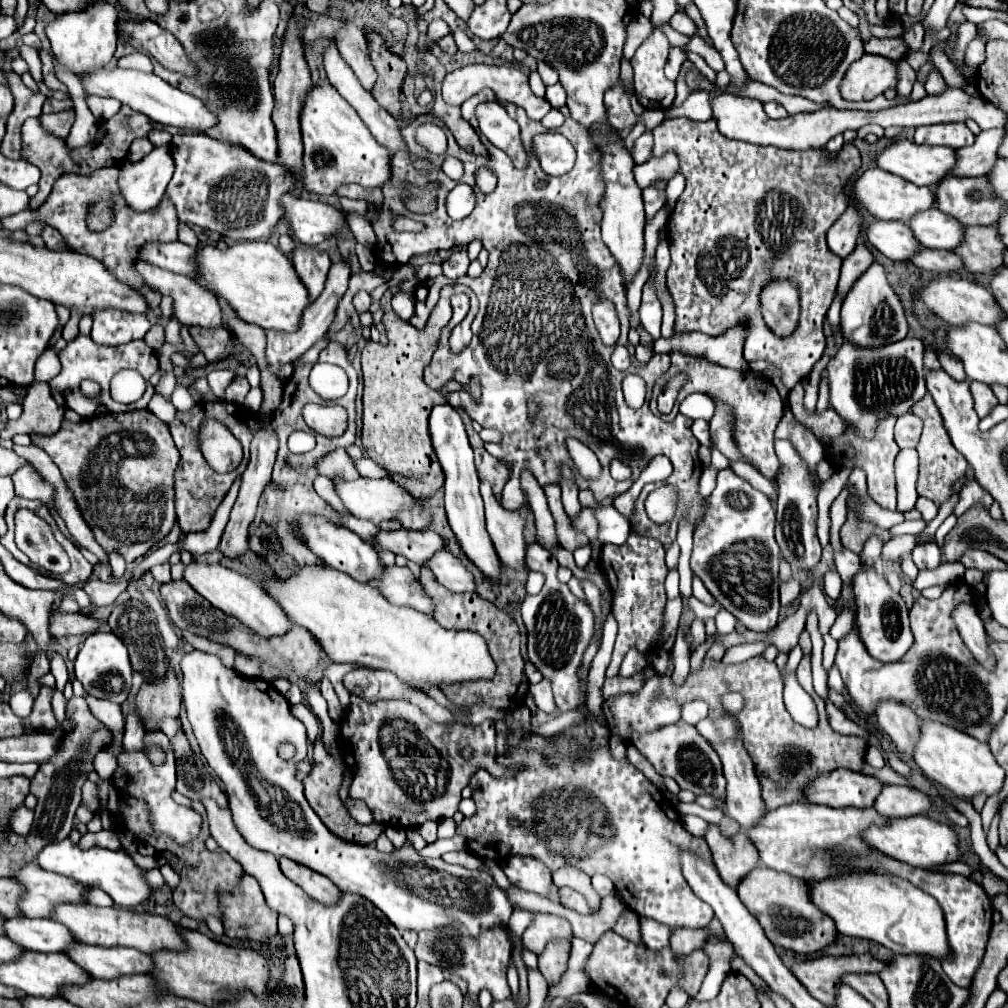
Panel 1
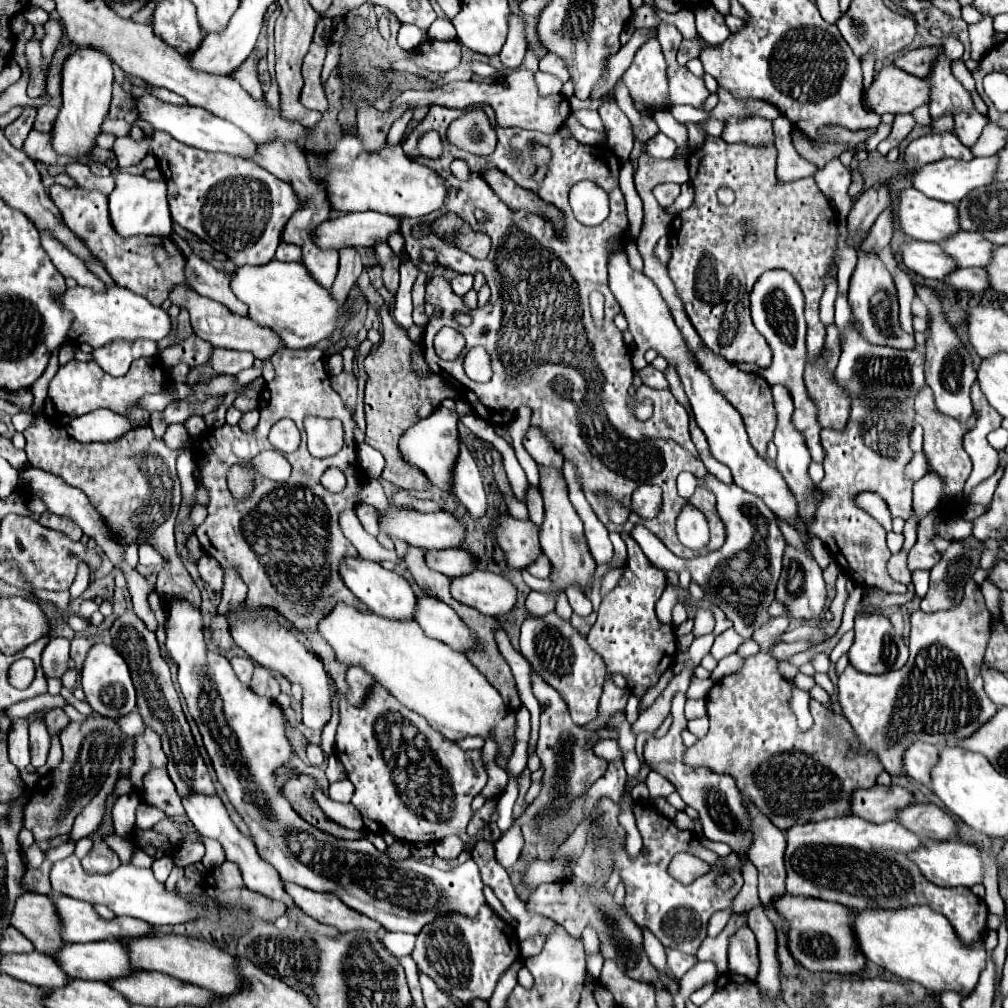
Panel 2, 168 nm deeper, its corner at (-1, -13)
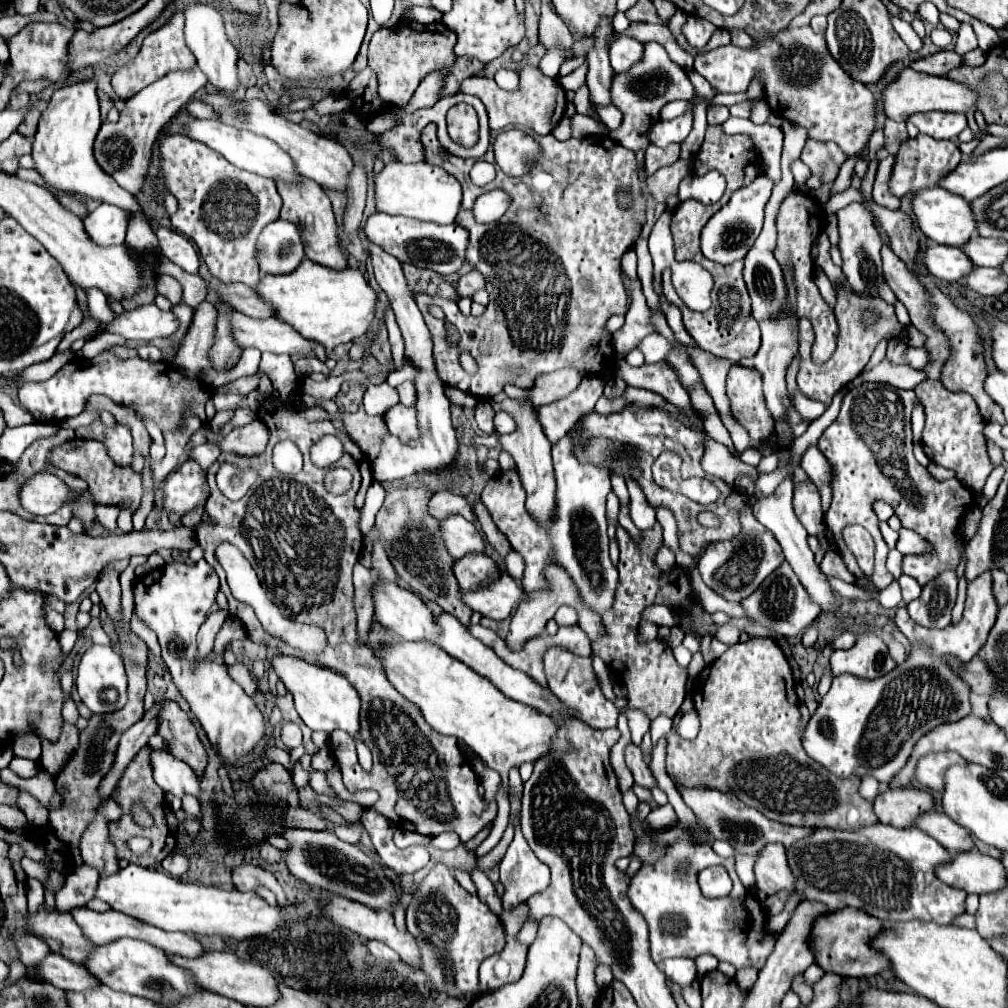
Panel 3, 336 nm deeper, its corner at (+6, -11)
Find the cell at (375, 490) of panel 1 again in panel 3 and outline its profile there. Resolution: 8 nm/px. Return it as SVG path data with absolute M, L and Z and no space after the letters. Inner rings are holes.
M452 515L440 521L444 543L454 559L466 557L468 553L484 553L484 539L478 529L460 515Z

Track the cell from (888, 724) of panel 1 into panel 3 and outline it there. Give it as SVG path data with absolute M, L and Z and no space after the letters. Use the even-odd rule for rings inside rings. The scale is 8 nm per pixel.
M952 751L930 753L918 761L916 779L932 791L942 791L944 789L944 769L958 765L958 763L966 765L968 761L964 761L958 753L952 753Z

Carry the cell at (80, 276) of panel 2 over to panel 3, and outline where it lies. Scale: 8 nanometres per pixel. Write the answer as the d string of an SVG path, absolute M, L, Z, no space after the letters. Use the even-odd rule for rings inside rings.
M88 289L86 293L88 293L88 301L90 301L88 309L90 309L90 313L92 313L94 319L100 319L104 323L116 319L116 315L112 313L112 309L106 303L106 295L100 293L100 289Z

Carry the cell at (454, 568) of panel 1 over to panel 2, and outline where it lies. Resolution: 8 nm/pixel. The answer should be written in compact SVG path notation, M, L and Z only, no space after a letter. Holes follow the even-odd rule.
M471 571L463 577L453 577L449 591L459 603L471 605L491 617L509 613L517 601L515 585L503 575L489 571Z

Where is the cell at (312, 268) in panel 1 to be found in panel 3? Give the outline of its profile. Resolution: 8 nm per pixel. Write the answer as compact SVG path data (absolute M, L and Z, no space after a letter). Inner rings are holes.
M300 179L294 185L286 185L286 183L276 183L276 185L278 185L278 193L282 197L280 217L298 225L300 235L304 239L306 257L312 259L314 263L320 263L320 265L326 265L332 269L348 267L348 251L340 249L340 231L338 231L326 191L320 185L316 185L316 181L312 181L312 179L304 179L304 181Z

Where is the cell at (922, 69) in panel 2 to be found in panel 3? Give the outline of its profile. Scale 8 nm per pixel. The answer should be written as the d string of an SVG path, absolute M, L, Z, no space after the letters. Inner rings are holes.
M938 51L930 57L924 57L920 61L910 63L912 69L916 71L924 71L930 75L948 75L952 69L964 65L964 57L958 55L956 51Z

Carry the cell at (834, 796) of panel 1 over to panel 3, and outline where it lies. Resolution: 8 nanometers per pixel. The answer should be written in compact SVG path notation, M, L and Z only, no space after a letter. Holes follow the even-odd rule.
M886 789L874 799L874 813L880 823L896 829L914 827L914 819L934 809L934 797L924 789Z

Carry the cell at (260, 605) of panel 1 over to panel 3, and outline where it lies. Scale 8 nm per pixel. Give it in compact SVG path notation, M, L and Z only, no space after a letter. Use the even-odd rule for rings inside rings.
M274 655L272 657L272 667L276 669L276 675L280 681L286 685L286 689L294 695L296 711L300 719L312 729L312 731L334 731L342 729L356 741L356 751L358 751L358 761L364 771L372 771L372 755L370 749L360 741L360 695L356 689L342 677L336 675L330 669L310 665L302 659L296 657L286 657L286 655Z

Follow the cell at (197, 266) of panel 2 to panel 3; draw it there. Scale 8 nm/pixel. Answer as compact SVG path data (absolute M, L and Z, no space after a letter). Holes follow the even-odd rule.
M232 283L232 285L220 285L218 293L222 295L224 301L228 301L236 311L254 317L254 319L268 319L268 317L276 317L276 313L272 313L272 305L268 305L268 301L264 301L254 289L240 285L240 283Z

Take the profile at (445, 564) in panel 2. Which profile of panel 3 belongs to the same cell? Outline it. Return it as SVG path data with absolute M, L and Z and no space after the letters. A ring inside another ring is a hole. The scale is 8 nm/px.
M466 555L454 563L454 575L464 591L478 589L500 577L498 565L486 555Z

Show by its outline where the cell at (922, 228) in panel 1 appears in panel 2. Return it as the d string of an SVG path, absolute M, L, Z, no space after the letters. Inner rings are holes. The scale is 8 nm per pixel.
M957 231L951 239L943 241L943 251L955 259L957 267L985 267L991 259L991 243L979 233Z

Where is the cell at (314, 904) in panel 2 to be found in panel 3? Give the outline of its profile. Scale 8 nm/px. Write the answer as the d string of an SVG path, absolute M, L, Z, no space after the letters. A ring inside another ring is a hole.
M336 897L336 899L332 899L332 901L328 903L328 907L324 909L324 915L326 915L330 921L334 921L336 925L346 927L346 929L358 933L360 937L378 939L378 941L386 943L390 949L394 949L394 951L400 955L402 963L406 963L406 965L410 965L410 967L414 967L414 969L422 969L422 965L420 965L420 949L418 949L418 945L416 945L416 939L414 939L408 931L400 931L400 929L394 925L394 917L392 917L390 911L384 911L384 909L380 909L380 911L368 909L368 905L360 905L358 901L348 901L348 899L344 899L344 897Z

